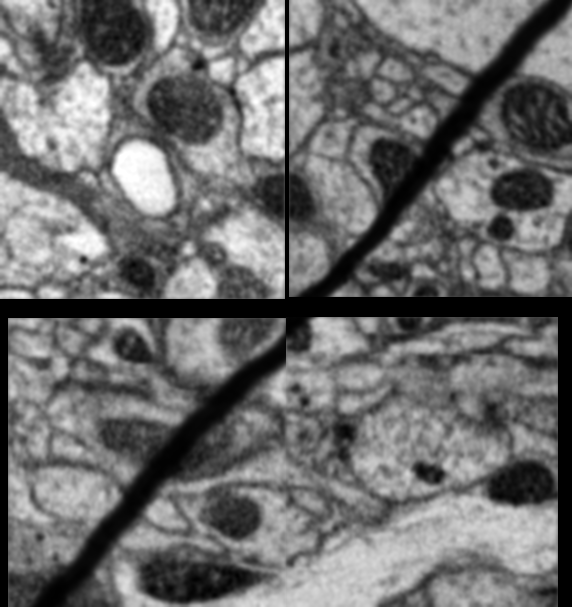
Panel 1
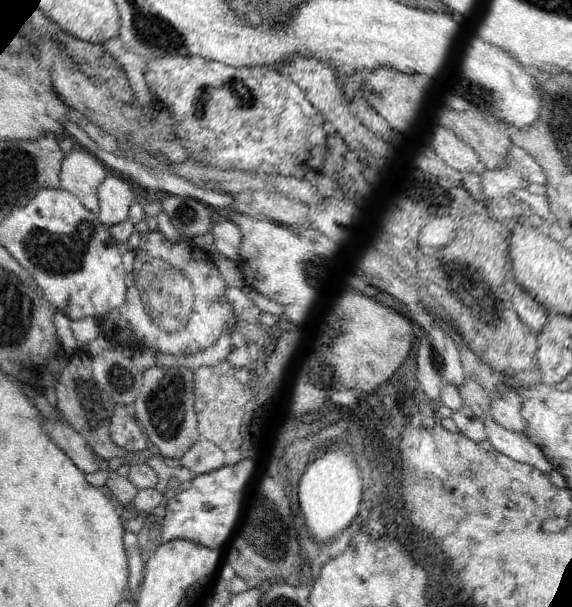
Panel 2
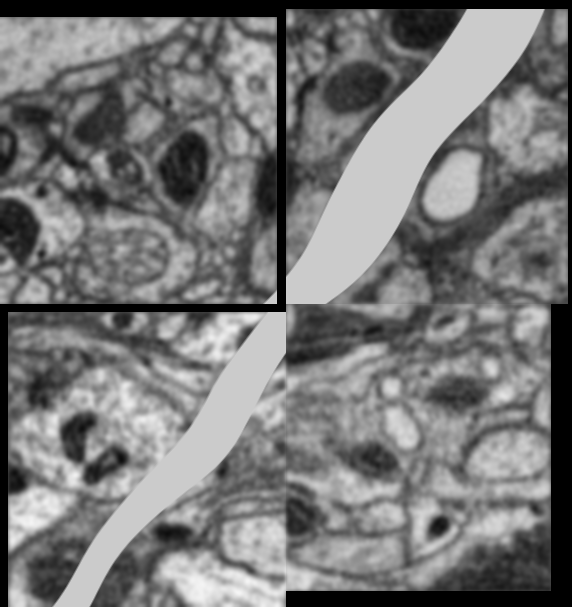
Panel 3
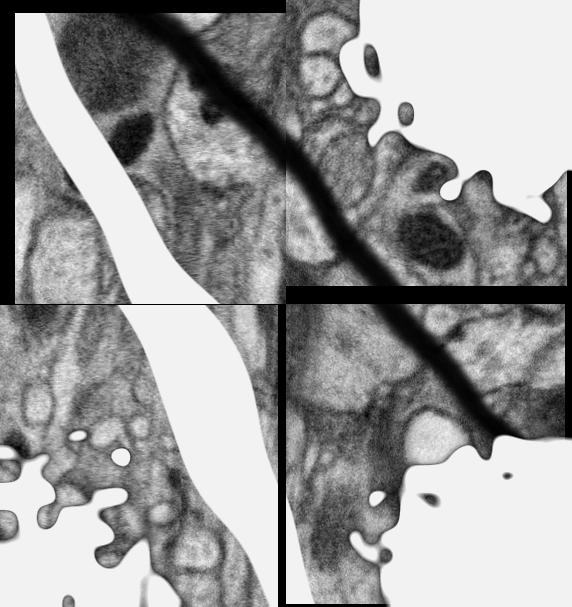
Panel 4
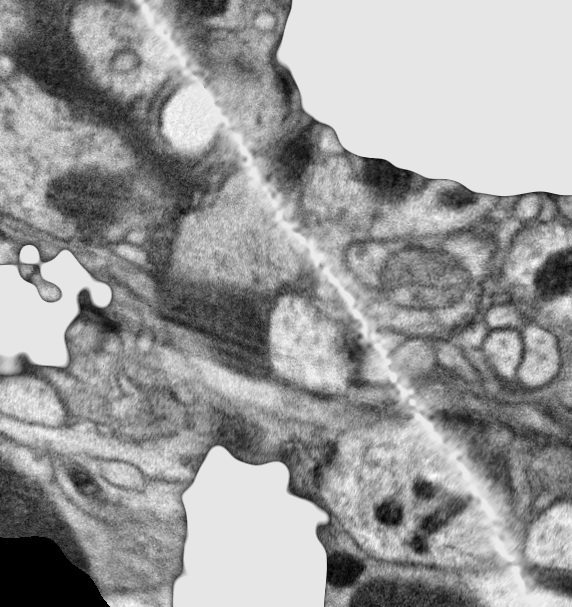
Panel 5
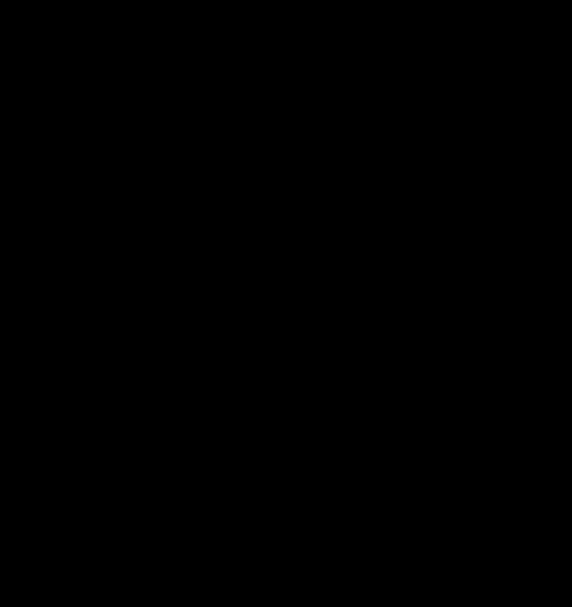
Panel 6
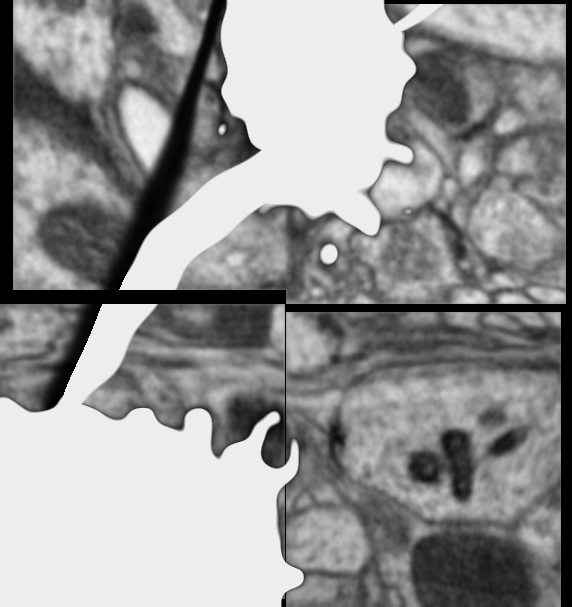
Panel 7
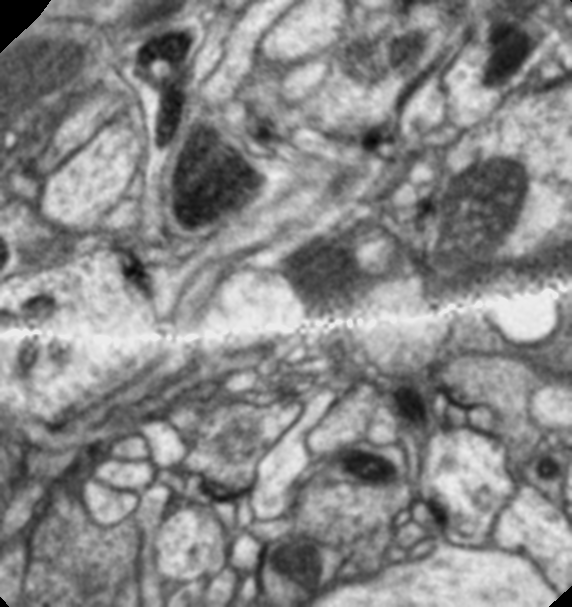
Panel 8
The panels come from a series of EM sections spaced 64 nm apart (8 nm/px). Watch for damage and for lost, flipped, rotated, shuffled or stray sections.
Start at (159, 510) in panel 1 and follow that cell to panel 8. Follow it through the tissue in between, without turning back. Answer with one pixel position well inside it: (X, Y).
(205, 61)

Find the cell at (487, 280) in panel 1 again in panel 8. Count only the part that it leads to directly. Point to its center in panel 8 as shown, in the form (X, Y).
(128, 476)

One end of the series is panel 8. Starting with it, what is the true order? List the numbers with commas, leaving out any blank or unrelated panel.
8, 7, 5, 4, 3, 2, 1

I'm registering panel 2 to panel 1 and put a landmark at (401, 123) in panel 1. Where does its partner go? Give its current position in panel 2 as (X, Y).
(141, 442)

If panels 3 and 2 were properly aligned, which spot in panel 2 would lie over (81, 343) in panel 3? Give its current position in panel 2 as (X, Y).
(164, 171)

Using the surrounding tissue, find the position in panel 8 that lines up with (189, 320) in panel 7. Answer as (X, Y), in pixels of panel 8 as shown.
(369, 240)

